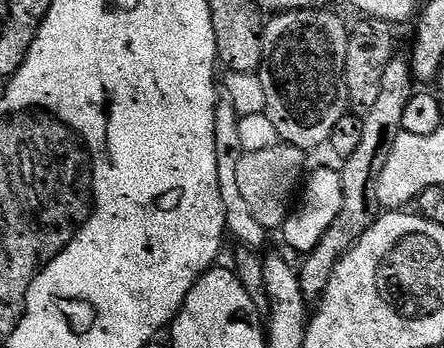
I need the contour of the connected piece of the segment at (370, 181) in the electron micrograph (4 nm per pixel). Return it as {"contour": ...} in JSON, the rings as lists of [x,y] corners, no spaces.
{"contour":[[[393,57],[393,59],[390,61],[390,65],[386,65],[386,73],[382,73],[382,89],[378,93],[378,101],[374,104],[374,109],[370,109],[370,113],[368,115],[363,116],[364,121],[364,128],[362,129],[362,141],[358,145],[357,151],[350,156],[349,159],[343,160],[342,167],[342,174],[340,176],[341,179],[341,189],[344,196],[342,197],[342,209],[341,212],[338,213],[336,218],[334,219],[334,223],[330,225],[328,229],[326,229],[326,233],[322,234],[321,240],[318,241],[317,244],[314,245],[314,249],[309,252],[308,254],[305,254],[303,256],[302,261],[304,261],[304,264],[299,264],[298,267],[298,274],[300,276],[300,288],[302,289],[302,293],[304,294],[305,300],[308,301],[316,301],[319,300],[320,296],[324,294],[324,290],[326,289],[326,285],[330,285],[330,277],[334,273],[334,269],[338,265],[338,261],[342,261],[342,257],[346,257],[346,253],[348,250],[355,245],[355,243],[358,242],[361,237],[371,229],[373,223],[376,222],[378,218],[378,204],[376,202],[376,182],[378,181],[378,173],[382,173],[382,165],[386,165],[386,157],[390,157],[390,149],[394,145],[394,141],[396,138],[399,137],[400,132],[402,131],[402,113],[404,110],[406,110],[406,101],[410,101],[410,97],[414,93],[414,76],[412,73],[412,64],[409,62],[407,58],[400,59],[400,57]]]}

